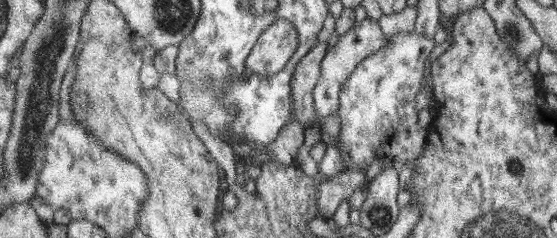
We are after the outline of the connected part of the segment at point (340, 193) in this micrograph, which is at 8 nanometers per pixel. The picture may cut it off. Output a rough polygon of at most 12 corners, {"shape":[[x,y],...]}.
{"shape":[[350,168],[319,181],[318,217],[364,186],[366,171]]}

